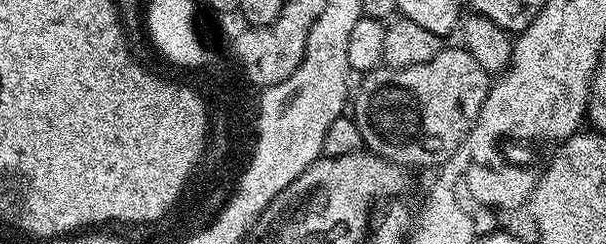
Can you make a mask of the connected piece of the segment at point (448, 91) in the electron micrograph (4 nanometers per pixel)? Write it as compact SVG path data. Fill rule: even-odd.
M443 46L442 51L432 57L432 61L413 63L407 67L383 65L361 76L362 84L358 87L358 93L355 92L352 97L352 118L360 129L360 137L369 154L378 155L389 163L398 163L407 169L437 168L466 140L466 134L474 128L474 122L482 112L482 106L490 92L492 75L491 72L480 69L476 57L472 57L465 46L457 46Z

